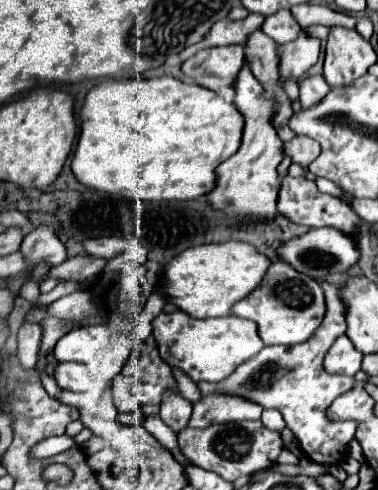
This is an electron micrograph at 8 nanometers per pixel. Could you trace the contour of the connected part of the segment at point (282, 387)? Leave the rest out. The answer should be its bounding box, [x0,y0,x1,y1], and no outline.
[197,284,357,464]

